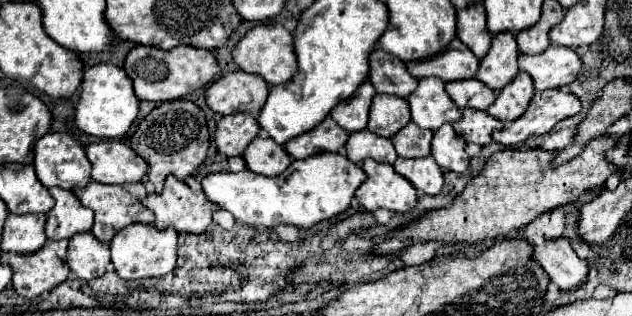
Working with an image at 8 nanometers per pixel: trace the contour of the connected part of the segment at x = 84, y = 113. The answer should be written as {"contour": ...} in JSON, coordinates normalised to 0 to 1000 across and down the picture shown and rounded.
{"contour":[[[158,196],[152,209],[136,215],[133,259],[127,278],[127,323],[120,335],[120,399],[146,430],[155,437],[193,437],[209,386],[215,380],[222,348],[222,316],[209,285],[209,253],[190,209],[174,196]]]}

